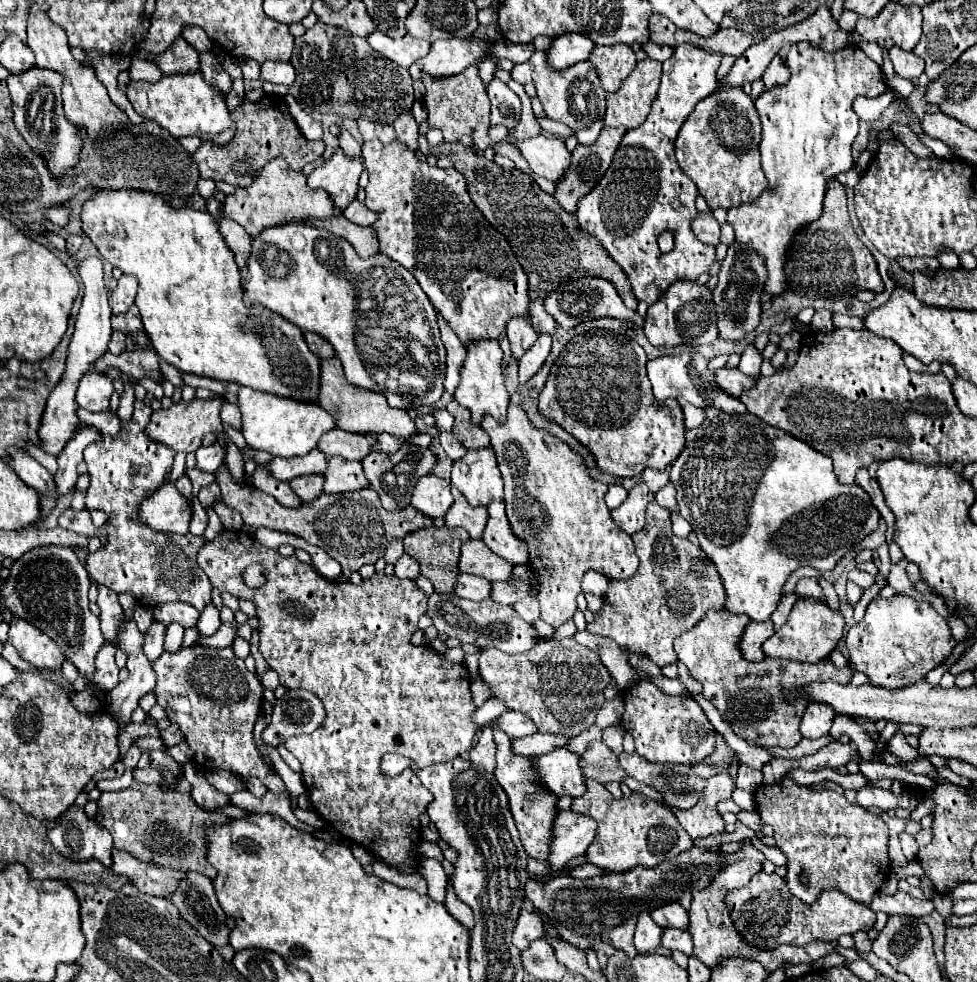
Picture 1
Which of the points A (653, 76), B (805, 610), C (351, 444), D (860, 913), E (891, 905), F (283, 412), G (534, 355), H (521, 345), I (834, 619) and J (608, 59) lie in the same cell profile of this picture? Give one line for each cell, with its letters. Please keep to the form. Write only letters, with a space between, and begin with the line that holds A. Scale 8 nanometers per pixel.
A
B I
C
D
E
F
G
H
J

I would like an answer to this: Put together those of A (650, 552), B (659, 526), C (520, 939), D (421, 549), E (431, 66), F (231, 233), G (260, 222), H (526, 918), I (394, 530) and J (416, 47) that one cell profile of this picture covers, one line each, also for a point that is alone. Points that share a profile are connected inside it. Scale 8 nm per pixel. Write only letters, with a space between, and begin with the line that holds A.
A B
C H
D
E
F
G
I
J

